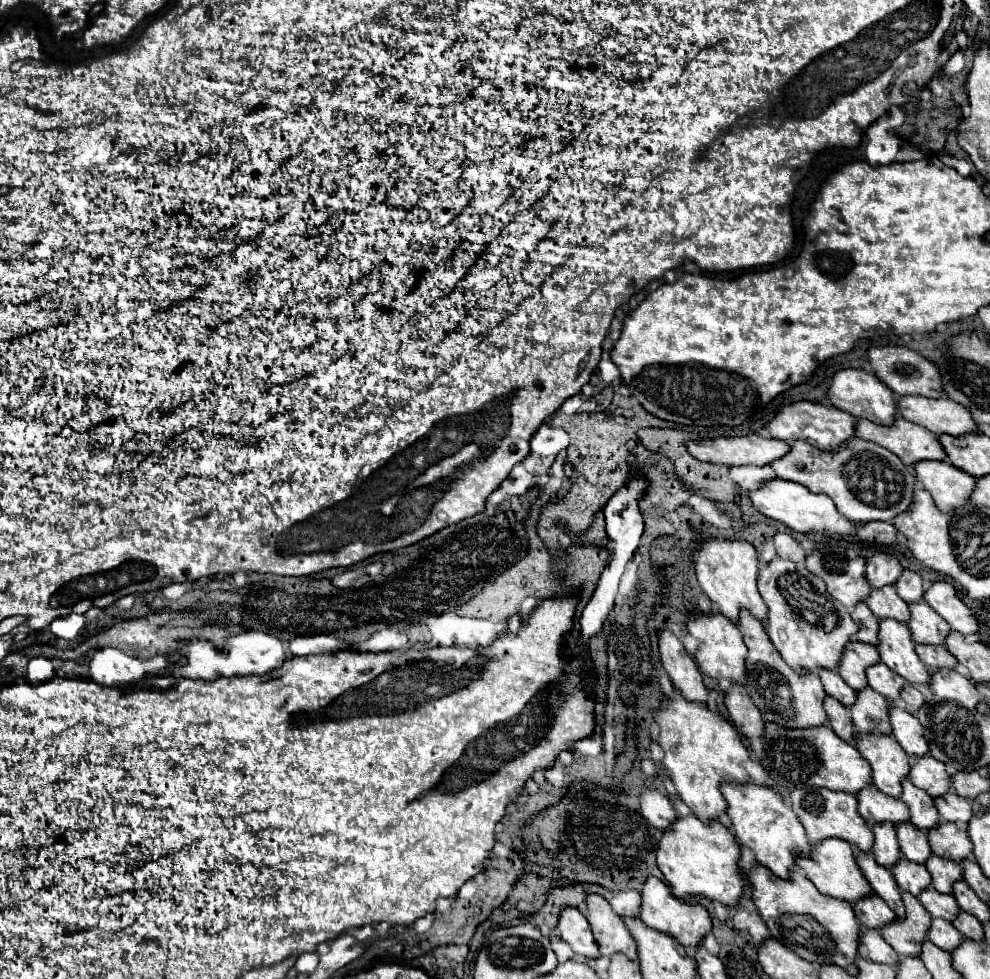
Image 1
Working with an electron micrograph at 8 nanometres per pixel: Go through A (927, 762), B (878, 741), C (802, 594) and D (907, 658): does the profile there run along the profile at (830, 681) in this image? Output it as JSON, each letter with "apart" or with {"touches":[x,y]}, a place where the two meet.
{"A":"apart","B":"apart","C":{"touches":[826,668]},"D":"apart"}

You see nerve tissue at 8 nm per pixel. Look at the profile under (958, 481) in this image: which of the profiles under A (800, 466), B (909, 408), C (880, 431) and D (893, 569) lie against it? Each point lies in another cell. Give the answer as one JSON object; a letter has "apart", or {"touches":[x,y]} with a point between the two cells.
{"A":{"touches":[913,473]},"B":"apart","C":{"touches":[929,459]},"D":"apart"}

